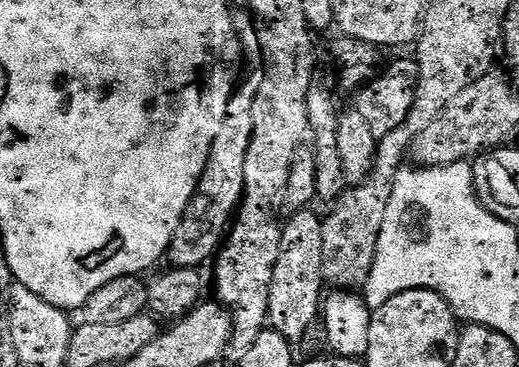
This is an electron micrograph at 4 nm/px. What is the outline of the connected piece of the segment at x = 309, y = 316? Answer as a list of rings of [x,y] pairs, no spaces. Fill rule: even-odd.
[[[307,209],[303,211],[299,211],[297,213],[291,214],[289,216],[290,220],[289,222],[286,221],[283,224],[283,230],[282,230],[282,237],[281,237],[281,256],[277,259],[277,263],[274,266],[273,269],[273,279],[272,279],[272,289],[269,290],[269,324],[271,325],[271,328],[280,333],[282,337],[284,337],[286,340],[288,340],[292,345],[298,344],[297,342],[302,340],[308,333],[308,331],[311,329],[312,325],[315,323],[317,324],[317,321],[320,317],[320,312],[322,309],[322,302],[324,299],[324,288],[325,283],[323,281],[323,249],[324,249],[324,243],[323,243],[323,227],[322,227],[322,219],[320,215],[316,215],[312,209]]]

